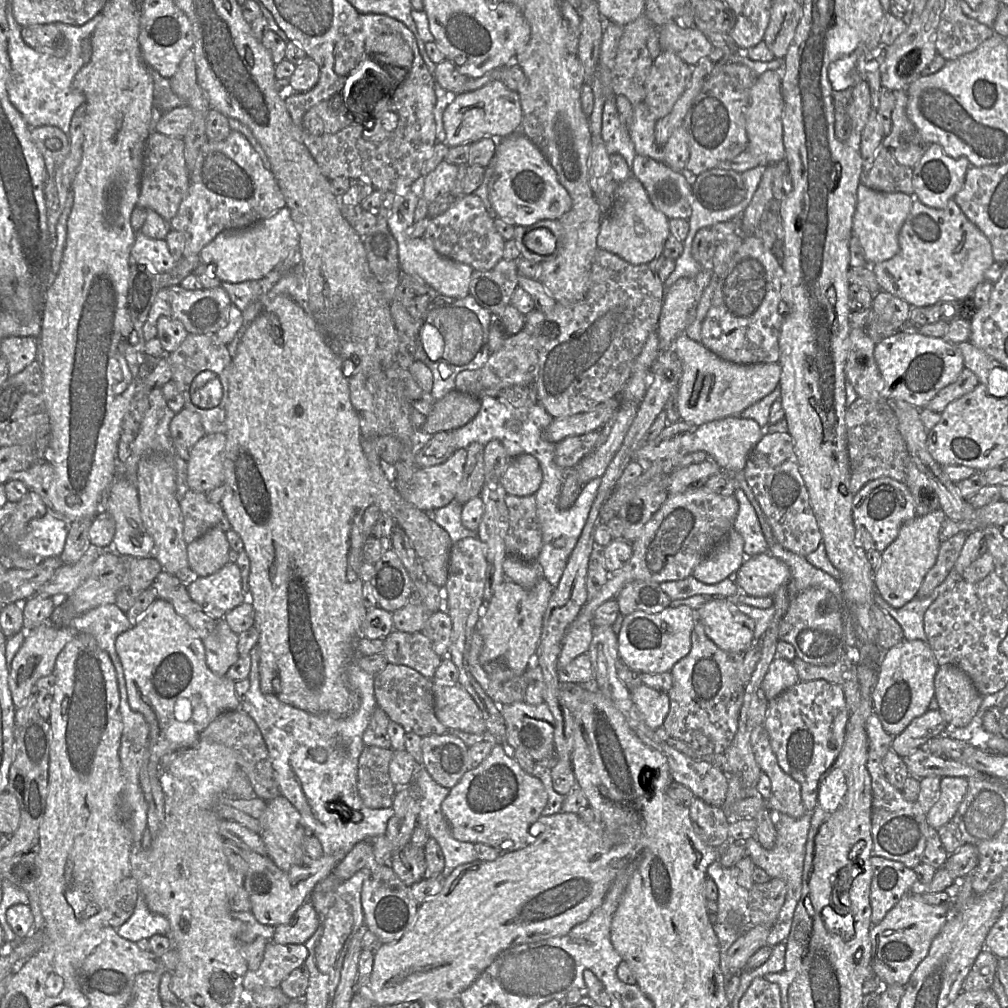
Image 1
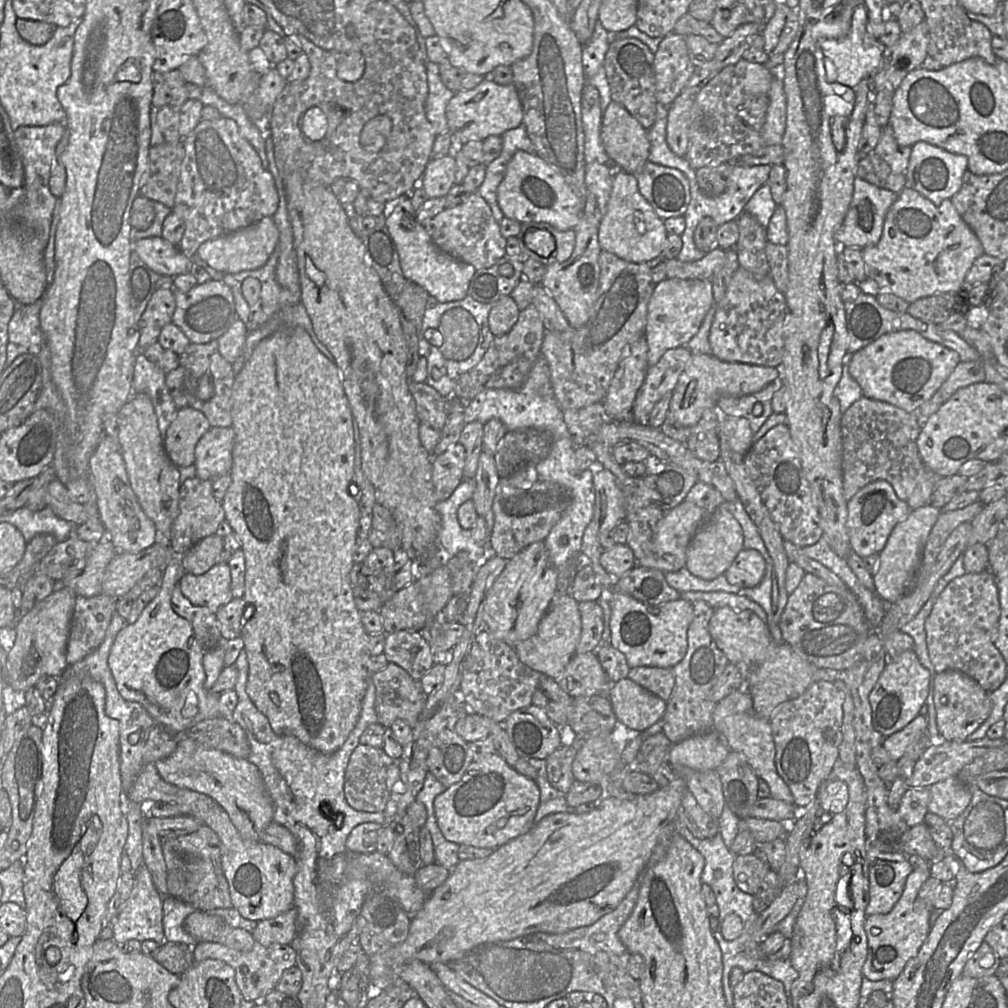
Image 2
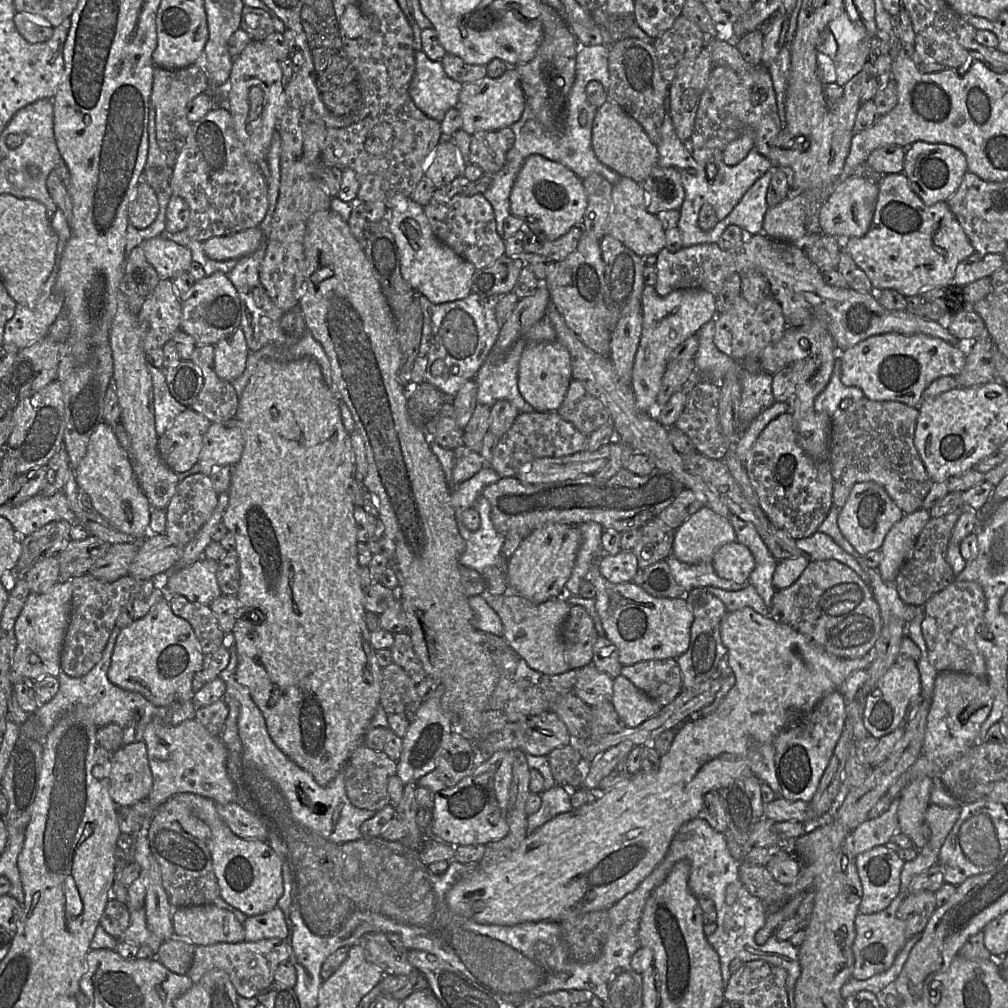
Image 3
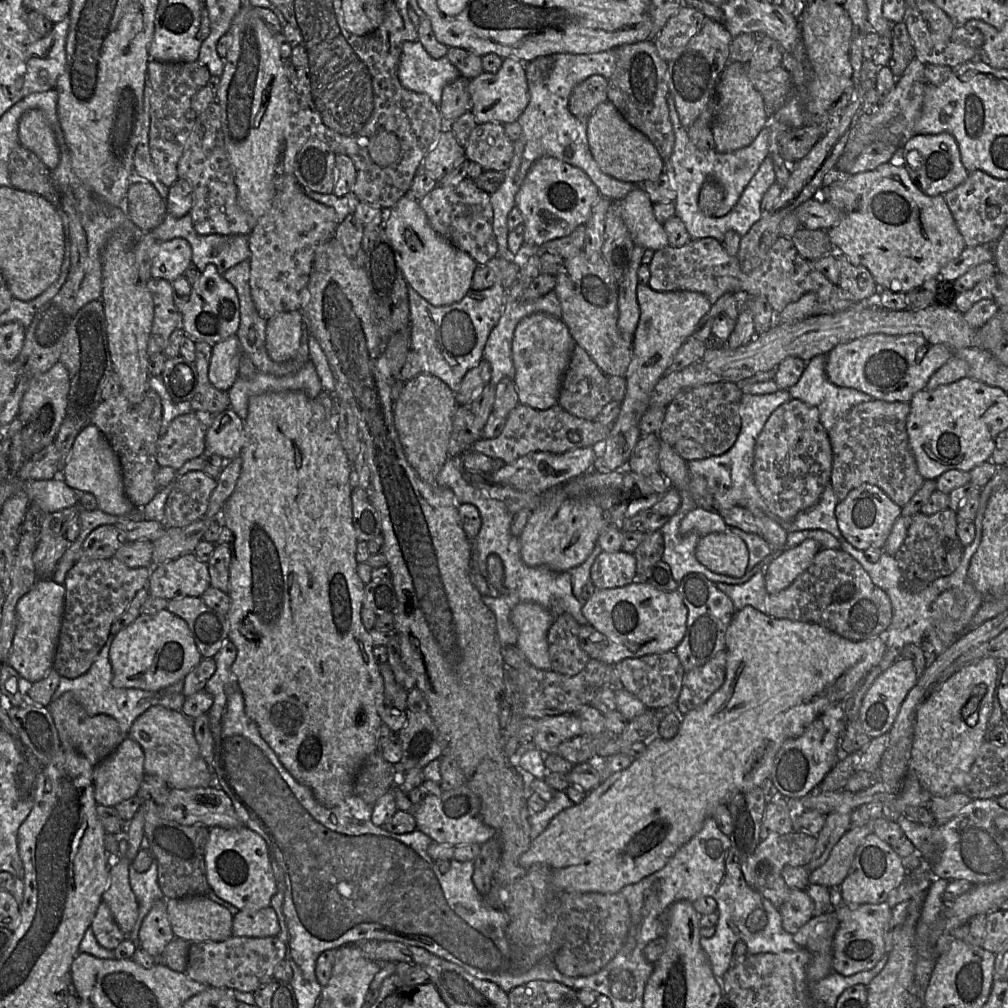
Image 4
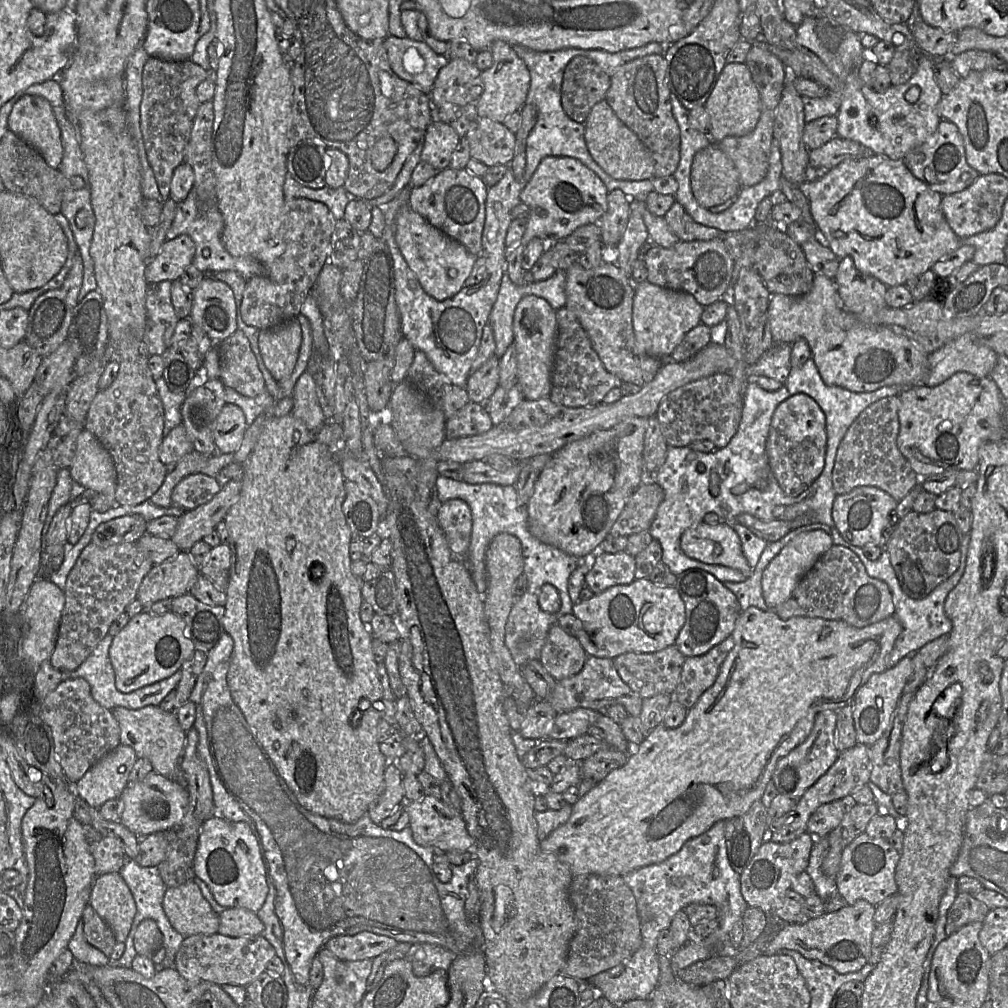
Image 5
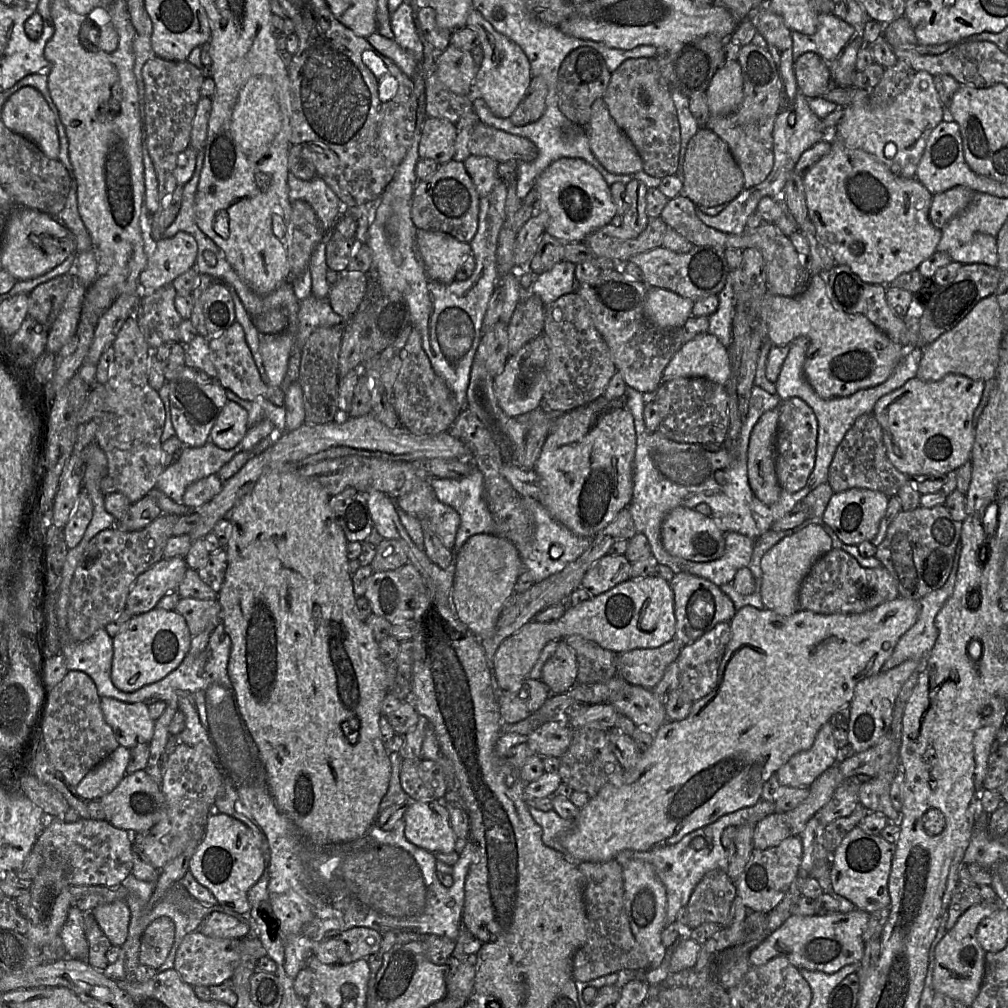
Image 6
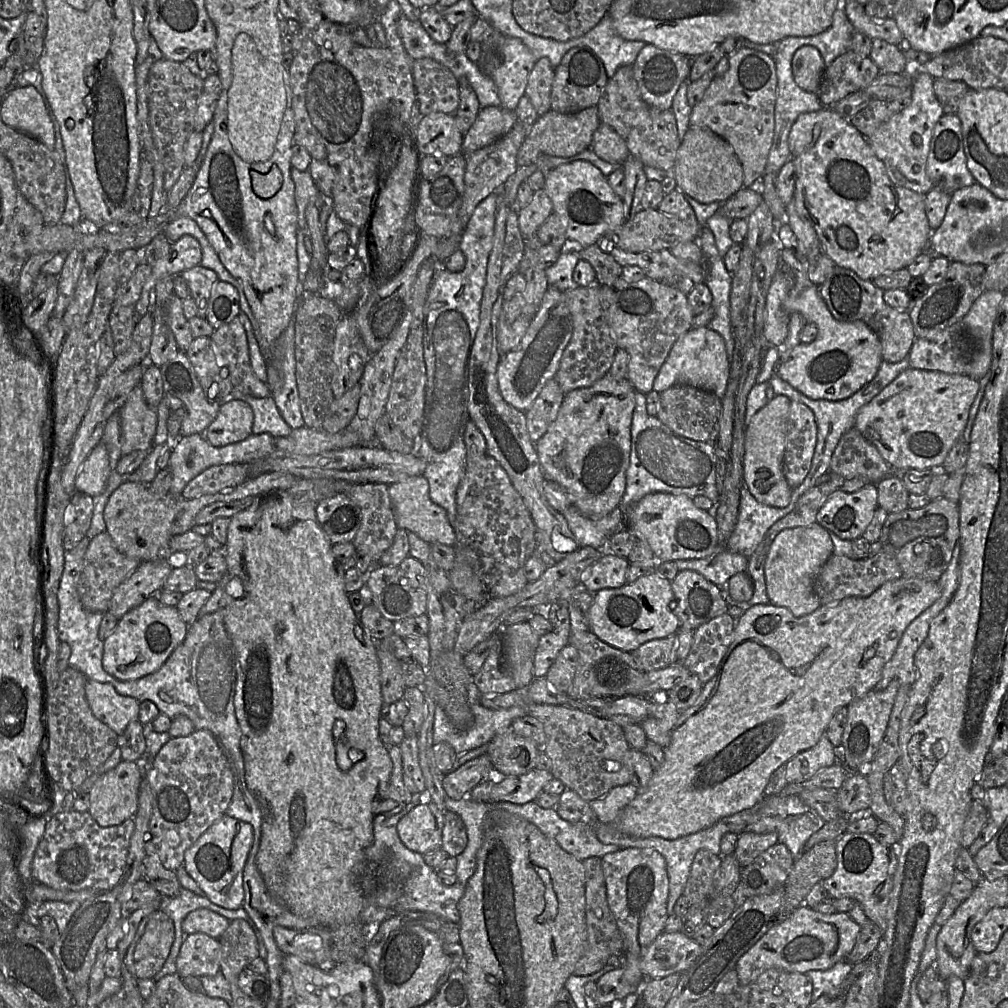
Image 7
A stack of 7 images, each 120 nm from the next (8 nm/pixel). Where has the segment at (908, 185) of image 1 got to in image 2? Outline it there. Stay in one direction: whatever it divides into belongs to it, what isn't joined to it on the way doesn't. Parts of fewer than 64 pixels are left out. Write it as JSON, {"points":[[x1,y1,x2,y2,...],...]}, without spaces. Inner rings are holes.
{"points":[[874,152,859,160,857,176,896,194,899,194,907,186,905,174,894,173,890,166]]}

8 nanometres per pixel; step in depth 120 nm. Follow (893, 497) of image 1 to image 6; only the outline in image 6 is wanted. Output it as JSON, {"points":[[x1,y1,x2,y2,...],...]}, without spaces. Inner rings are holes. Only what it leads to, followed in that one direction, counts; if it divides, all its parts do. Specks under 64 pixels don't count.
{"points":[[852,488,837,492,831,497,822,520,845,544,858,545,864,541,872,542,886,513,889,499,885,493,872,489]]}

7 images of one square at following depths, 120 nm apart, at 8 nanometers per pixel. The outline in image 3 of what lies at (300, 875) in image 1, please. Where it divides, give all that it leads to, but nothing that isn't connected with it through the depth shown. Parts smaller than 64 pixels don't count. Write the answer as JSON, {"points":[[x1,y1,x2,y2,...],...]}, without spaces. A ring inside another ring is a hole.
{"points":[[144,741,132,742,111,754,109,793,117,805,131,807,148,797,153,776],[194,793,173,796,185,804,191,813,211,829,211,857,220,889,220,897,247,916,266,913,277,906,284,893,282,859,263,840,241,838,235,835,217,812,216,803]]}

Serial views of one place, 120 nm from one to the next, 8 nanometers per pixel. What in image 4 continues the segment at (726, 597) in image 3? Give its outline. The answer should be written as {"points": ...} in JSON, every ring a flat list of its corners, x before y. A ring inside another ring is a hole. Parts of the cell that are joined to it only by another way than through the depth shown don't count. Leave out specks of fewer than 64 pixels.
{"points":[[772,553,762,561,763,569,743,584,715,583,717,588,732,600,736,612,746,606,752,606,762,613,768,613,767,600,770,595,765,586,765,573,774,557,775,554]]}

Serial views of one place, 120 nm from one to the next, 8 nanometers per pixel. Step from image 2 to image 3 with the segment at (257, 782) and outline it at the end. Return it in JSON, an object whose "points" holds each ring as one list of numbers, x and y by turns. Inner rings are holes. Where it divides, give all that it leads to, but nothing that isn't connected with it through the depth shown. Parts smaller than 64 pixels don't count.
{"points":[[187,719,175,726,166,725,160,721,151,721,144,729,143,741,147,747,149,765,153,776,153,787,147,799,154,808,178,793,199,794,212,799,216,804,237,802,235,786,227,771,228,750,220,736,212,735,196,719]]}

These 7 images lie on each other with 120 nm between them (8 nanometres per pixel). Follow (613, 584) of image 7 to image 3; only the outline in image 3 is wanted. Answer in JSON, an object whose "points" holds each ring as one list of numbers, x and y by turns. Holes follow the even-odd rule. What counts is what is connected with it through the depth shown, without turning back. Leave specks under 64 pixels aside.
{"points":[[621,550,615,555,604,554,599,560,600,573,614,584,632,582,639,569,637,558,632,551]]}

